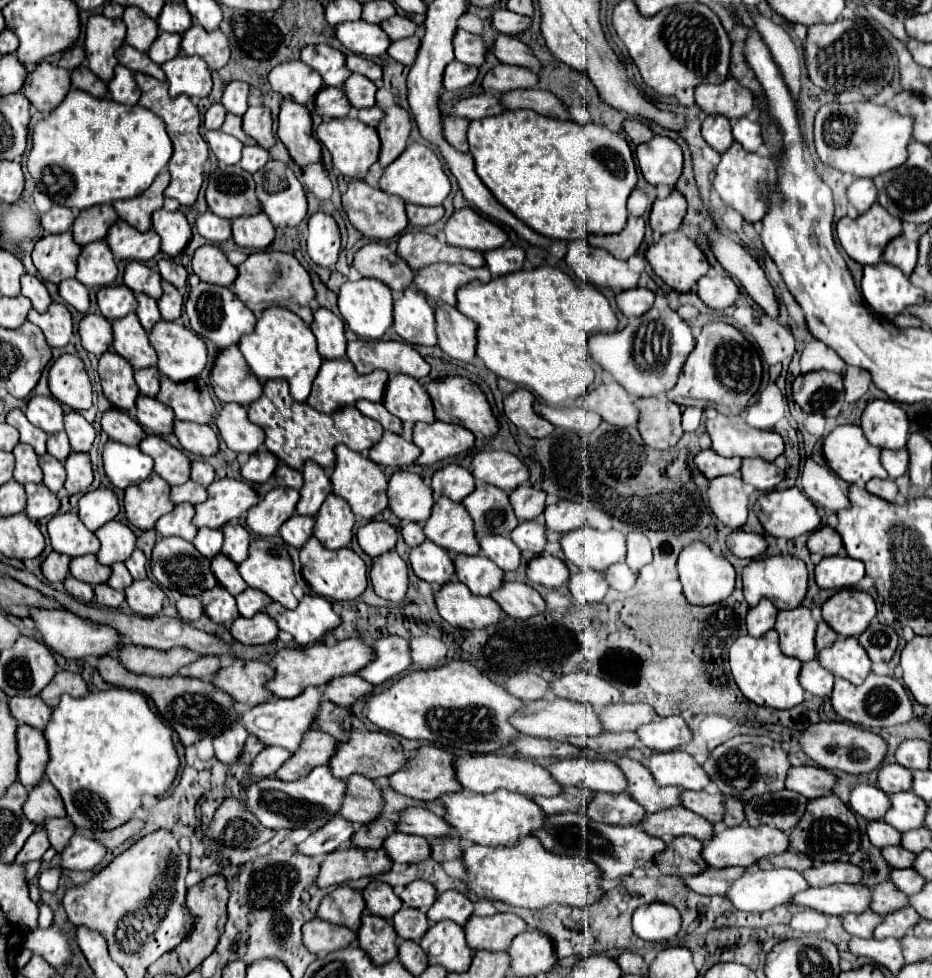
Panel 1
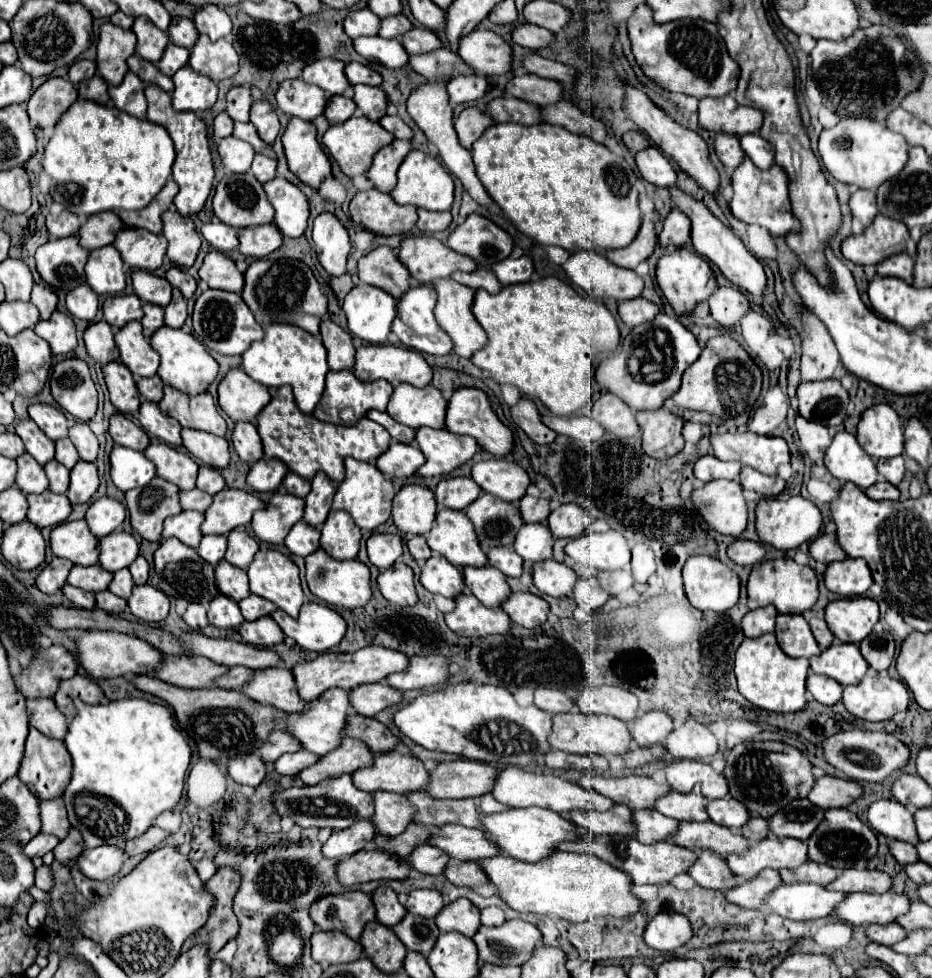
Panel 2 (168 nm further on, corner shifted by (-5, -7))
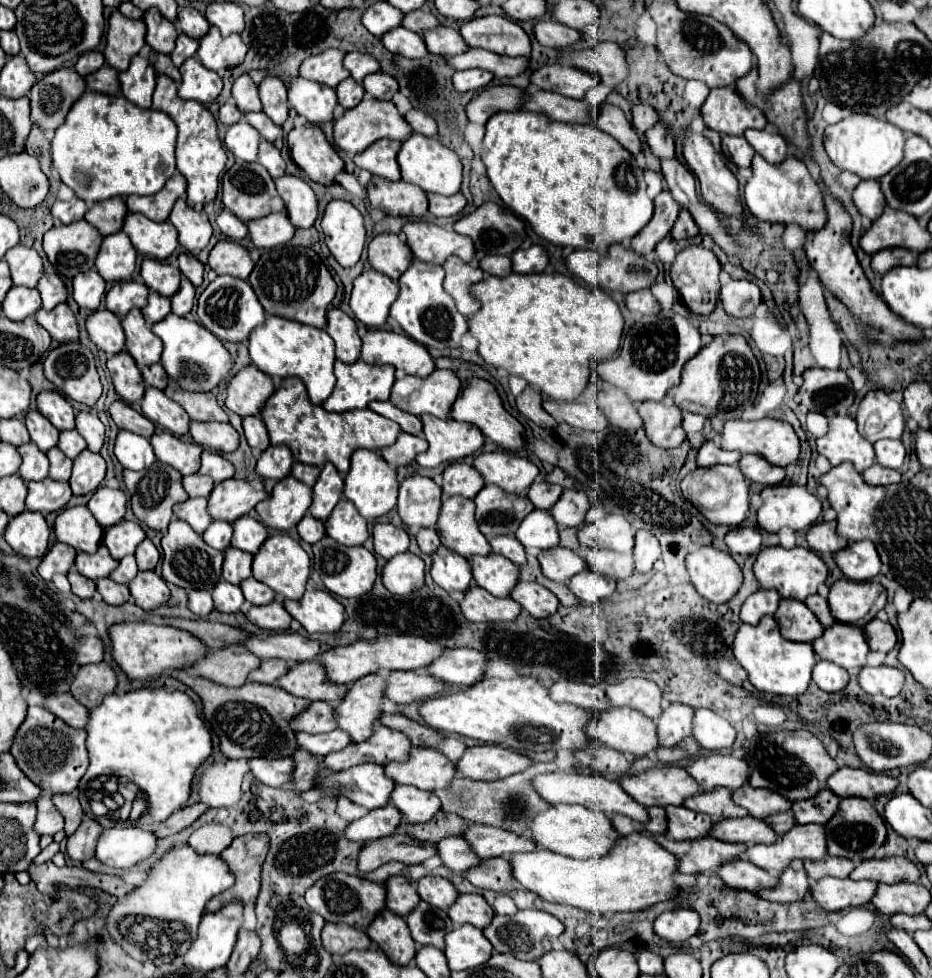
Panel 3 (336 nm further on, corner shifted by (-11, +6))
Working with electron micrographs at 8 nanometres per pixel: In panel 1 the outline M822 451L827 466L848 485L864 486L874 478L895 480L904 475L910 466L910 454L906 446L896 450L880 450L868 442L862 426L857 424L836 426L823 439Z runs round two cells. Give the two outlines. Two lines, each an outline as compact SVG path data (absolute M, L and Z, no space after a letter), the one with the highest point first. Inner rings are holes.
M846 424L836 426L833 431L823 439L822 451L827 466L843 479L848 485L857 484L864 486L870 479L889 478L880 460L881 450L868 442L861 425Z
M907 447L896 450L881 450L880 460L890 479L895 480L908 471L910 454Z

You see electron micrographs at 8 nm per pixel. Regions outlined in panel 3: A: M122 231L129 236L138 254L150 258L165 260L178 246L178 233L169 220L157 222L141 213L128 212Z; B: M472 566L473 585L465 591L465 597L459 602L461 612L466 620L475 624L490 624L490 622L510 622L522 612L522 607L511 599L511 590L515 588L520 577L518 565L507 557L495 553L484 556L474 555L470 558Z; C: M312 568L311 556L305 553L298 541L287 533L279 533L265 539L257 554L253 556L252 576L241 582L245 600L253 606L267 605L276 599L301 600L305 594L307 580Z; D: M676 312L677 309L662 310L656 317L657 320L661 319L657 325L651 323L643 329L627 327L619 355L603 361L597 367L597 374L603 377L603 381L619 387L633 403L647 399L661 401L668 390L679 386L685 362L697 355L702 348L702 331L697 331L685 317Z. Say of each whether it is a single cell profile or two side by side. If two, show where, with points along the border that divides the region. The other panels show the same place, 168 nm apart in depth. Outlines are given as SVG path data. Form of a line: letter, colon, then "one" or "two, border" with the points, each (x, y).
A: one
B: two, border (473, 583), (475, 582), (488, 590), (494, 596), (509, 596)
C: two, border (252, 577), (266, 584), (275, 593), (277, 598)
D: one

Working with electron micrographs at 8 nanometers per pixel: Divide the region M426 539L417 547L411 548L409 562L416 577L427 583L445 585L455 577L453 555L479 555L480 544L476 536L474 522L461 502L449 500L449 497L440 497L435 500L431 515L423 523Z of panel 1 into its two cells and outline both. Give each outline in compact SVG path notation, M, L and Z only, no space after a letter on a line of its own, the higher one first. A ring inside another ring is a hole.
M445 496L440 497L437 501L435 500L430 517L423 523L423 530L428 540L439 545L439 547L444 547L451 555L463 554L473 556L480 554L481 549L476 536L474 522L461 502L451 501L449 497Z
M428 538L417 547L411 548L409 555L411 568L419 579L427 583L438 583L438 585L445 585L445 583L449 583L451 579L454 579L455 565L453 563L453 555L446 551L444 547L439 547L439 545L432 543Z

